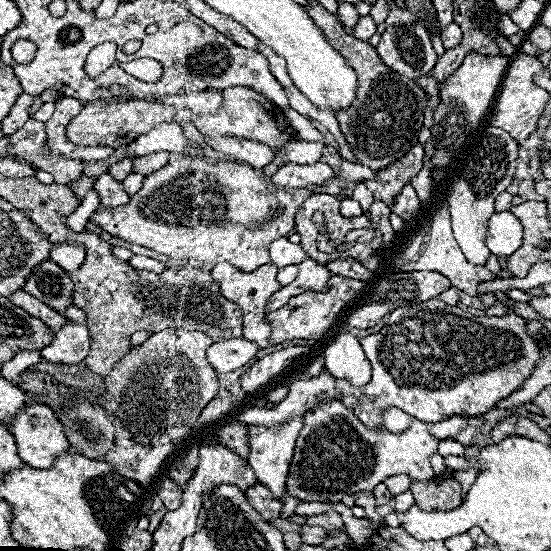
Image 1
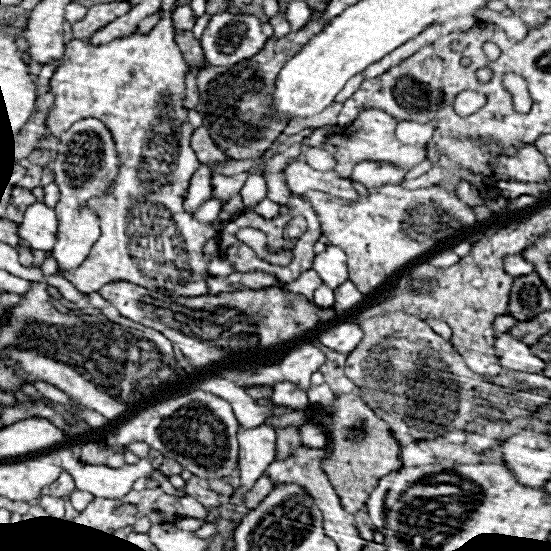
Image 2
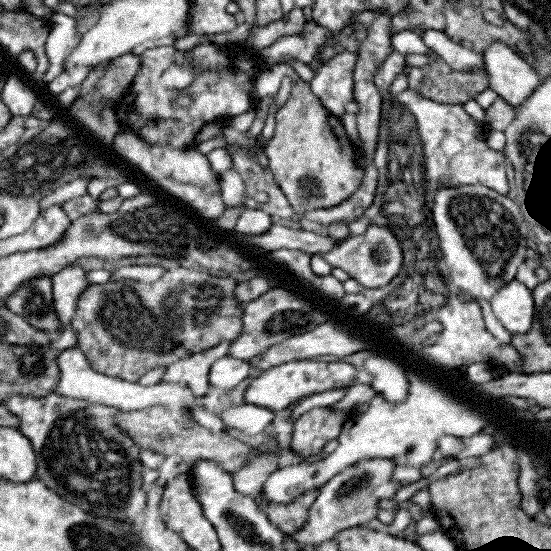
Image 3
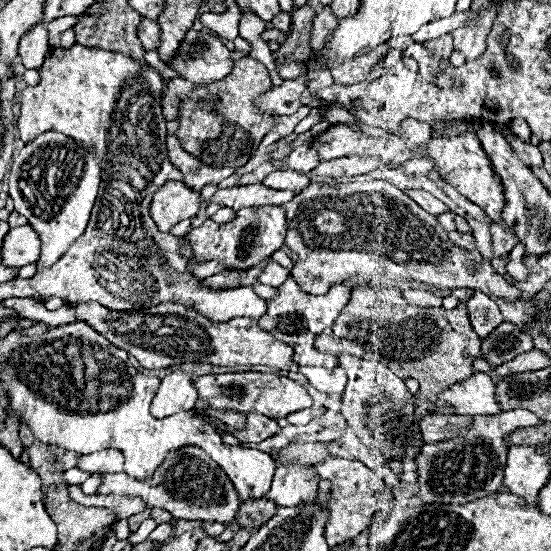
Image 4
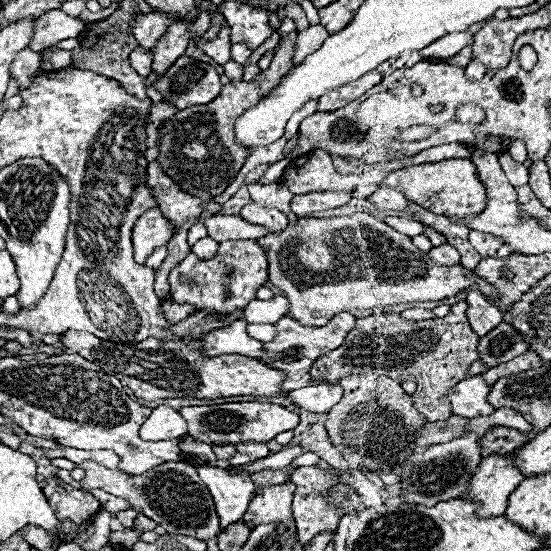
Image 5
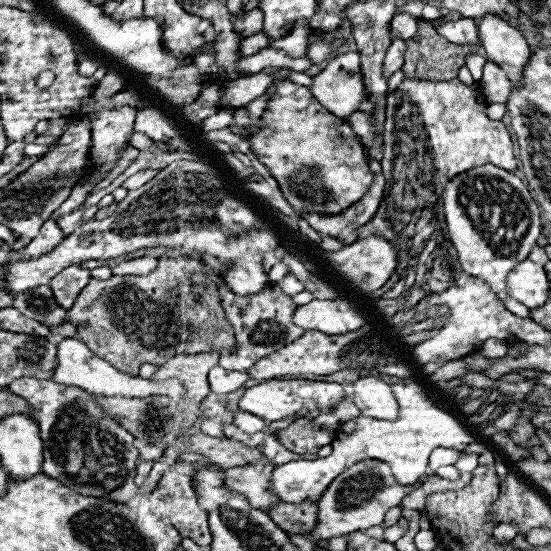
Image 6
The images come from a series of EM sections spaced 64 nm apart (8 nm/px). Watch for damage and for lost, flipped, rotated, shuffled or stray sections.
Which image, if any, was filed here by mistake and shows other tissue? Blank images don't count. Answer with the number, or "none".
none

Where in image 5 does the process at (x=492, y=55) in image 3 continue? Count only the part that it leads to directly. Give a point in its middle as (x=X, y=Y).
(x=10, y=40)

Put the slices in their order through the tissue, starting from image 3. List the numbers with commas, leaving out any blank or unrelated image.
3, 6, 4, 5, 1, 2

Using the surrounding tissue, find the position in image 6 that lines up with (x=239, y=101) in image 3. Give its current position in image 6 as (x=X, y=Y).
(x=209, y=108)

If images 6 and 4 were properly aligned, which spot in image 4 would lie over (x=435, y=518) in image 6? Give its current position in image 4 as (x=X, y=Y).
(x=110, y=529)

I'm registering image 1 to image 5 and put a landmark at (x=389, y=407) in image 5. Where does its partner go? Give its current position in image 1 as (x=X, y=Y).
(x=154, y=366)

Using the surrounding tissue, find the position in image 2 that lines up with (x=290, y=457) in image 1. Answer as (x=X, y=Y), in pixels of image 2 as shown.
(x=240, y=443)

